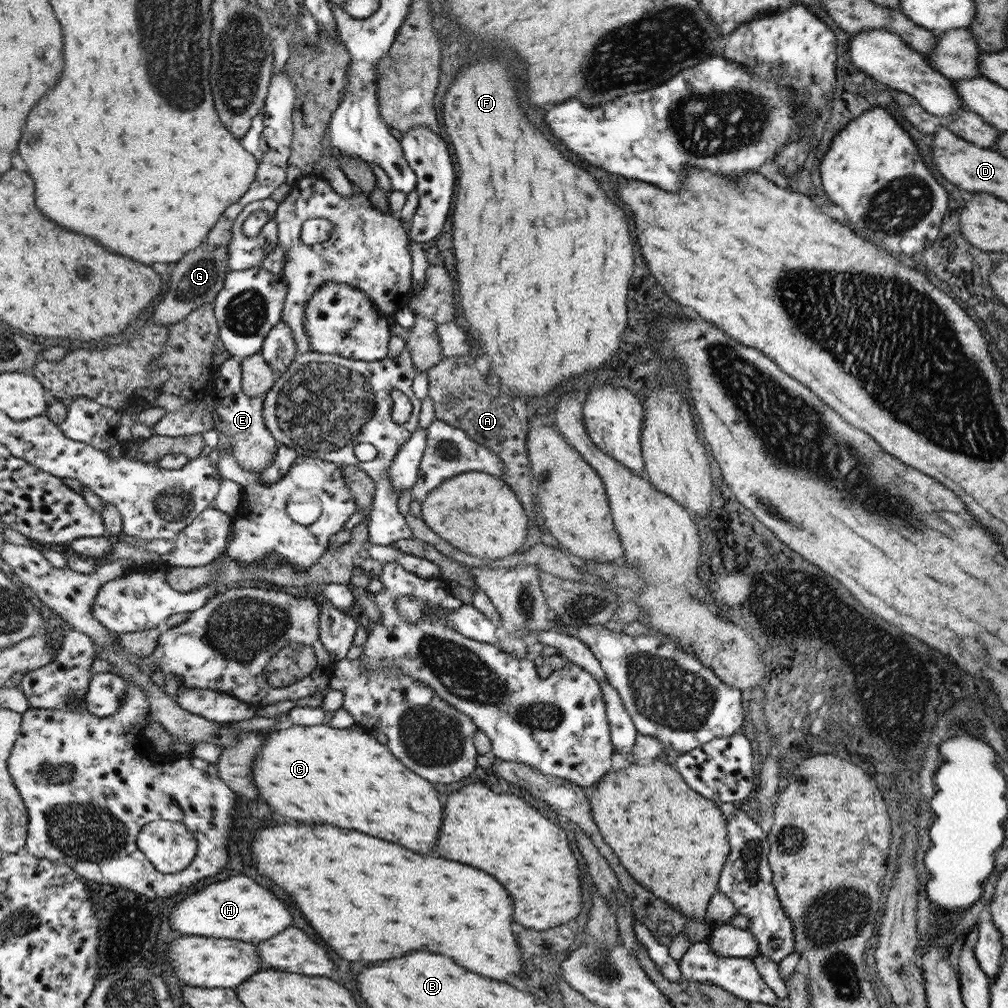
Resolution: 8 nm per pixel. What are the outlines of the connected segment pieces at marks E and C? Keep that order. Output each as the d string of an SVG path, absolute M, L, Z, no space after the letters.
M230 357L222 363L218 369L220 376L216 379L216 388L211 393L217 404L217 413L221 416L221 429L218 432L219 443L217 451L211 451L208 458L212 466L218 470L218 457L222 451L232 449L239 465L242 468L250 469L261 473L269 466L270 461L276 456L278 442L273 437L270 429L265 423L263 414L263 396L251 397L243 389L243 374L241 372L241 363L239 358Z
M325 723L310 728L293 725L269 736L266 748L262 748L258 760L254 760L254 784L258 784L258 792L262 792L262 798L274 812L304 824L334 824L338 828L370 832L370 836L406 844L406 848L414 848L422 854L434 846L442 826L442 802L436 788L398 762L398 758L374 736L366 734L365 729L356 724L340 730Z

